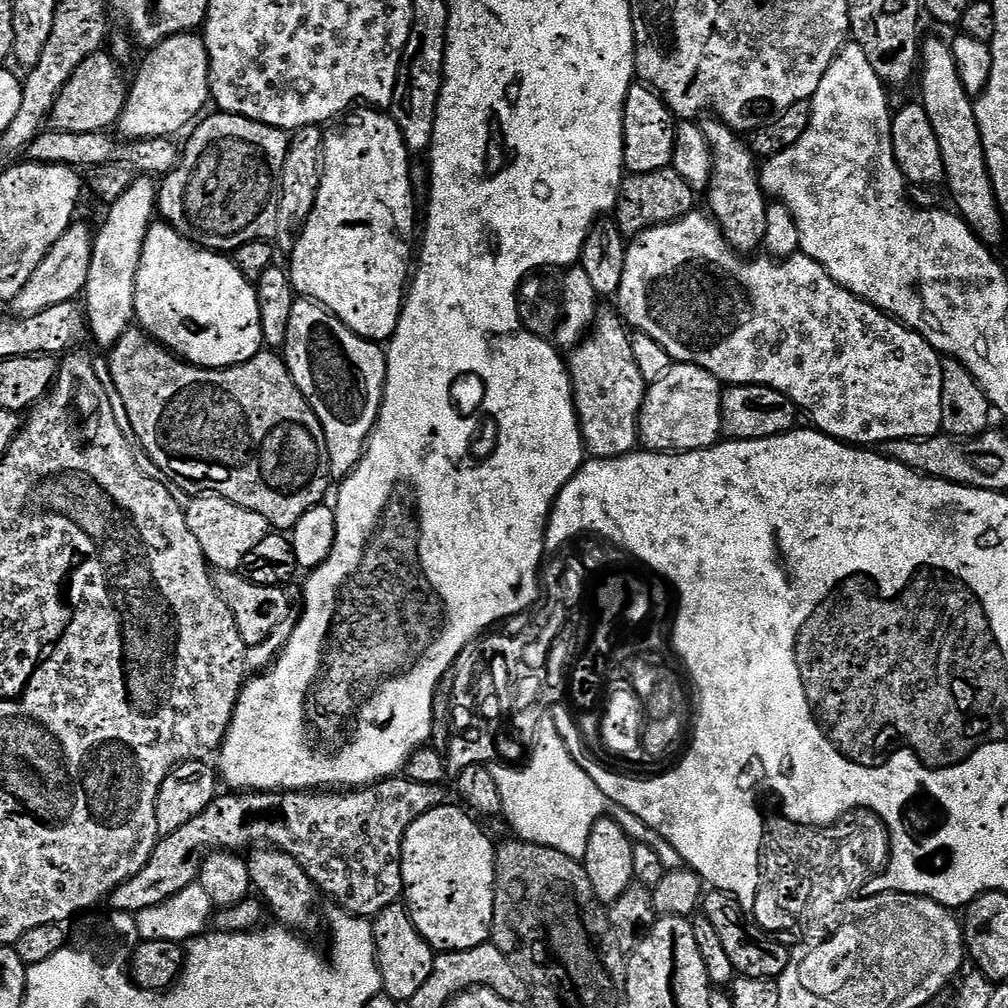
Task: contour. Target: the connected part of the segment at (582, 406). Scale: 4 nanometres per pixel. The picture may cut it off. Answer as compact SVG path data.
M613 312L599 313L590 338L573 347L572 357L569 355L566 360L580 430L584 433L587 451L596 458L625 456L627 452L637 451L641 443L640 411L644 405L646 381L634 358L629 329Z

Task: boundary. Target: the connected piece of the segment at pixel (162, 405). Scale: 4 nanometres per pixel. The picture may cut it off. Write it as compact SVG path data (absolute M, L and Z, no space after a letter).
M133 326L118 338L106 357L115 399L126 424L128 419L130 432L132 427L134 440L136 435L135 443L177 489L192 492L188 494L221 496L246 510L254 510L254 514L262 514L276 530L295 528L302 514L325 503L330 473L326 467L324 431L298 390L283 355L261 350L254 358L232 368L198 368Z

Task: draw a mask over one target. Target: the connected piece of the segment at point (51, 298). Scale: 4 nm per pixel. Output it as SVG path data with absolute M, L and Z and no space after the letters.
M73 221L66 233L58 238L58 242L47 252L46 258L38 266L38 270L31 275L29 282L10 302L11 311L18 316L32 316L45 312L50 306L60 305L62 302L76 300L84 291L89 280L90 258L93 254L95 235L93 229L82 222Z

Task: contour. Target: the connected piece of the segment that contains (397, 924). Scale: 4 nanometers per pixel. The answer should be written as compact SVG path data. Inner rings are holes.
M400 902L391 904L373 919L372 933L383 993L399 1004L409 1003L433 970L434 949L418 934L407 907Z

